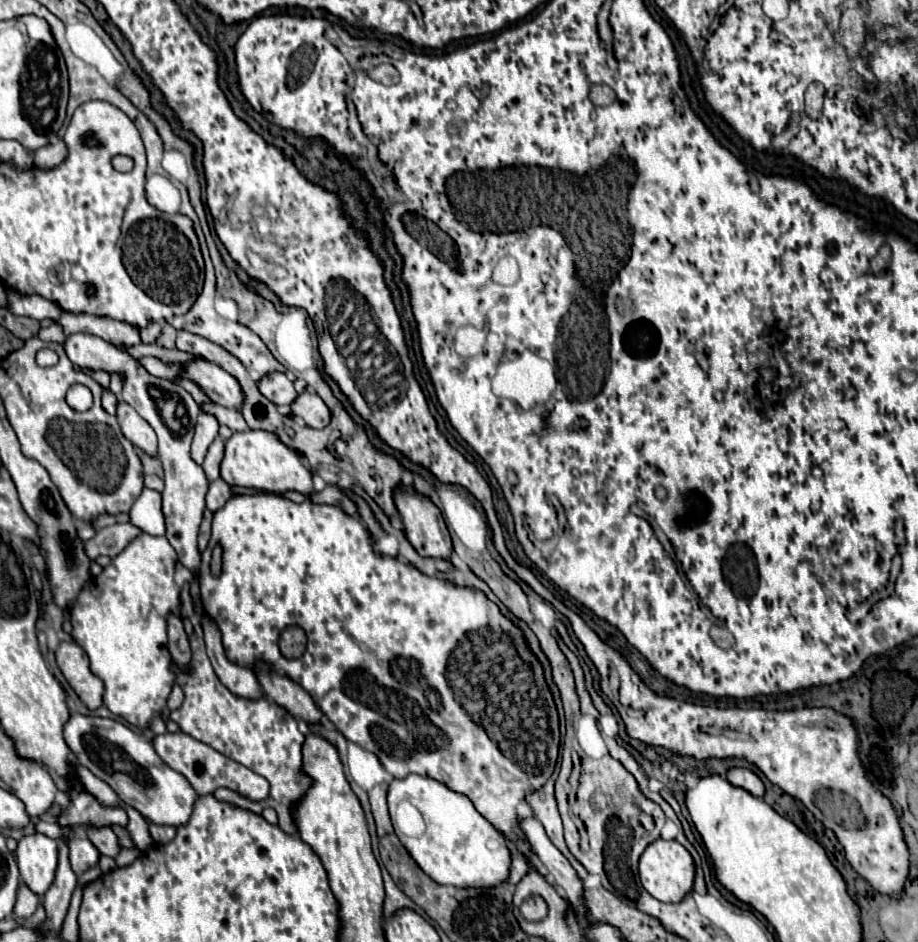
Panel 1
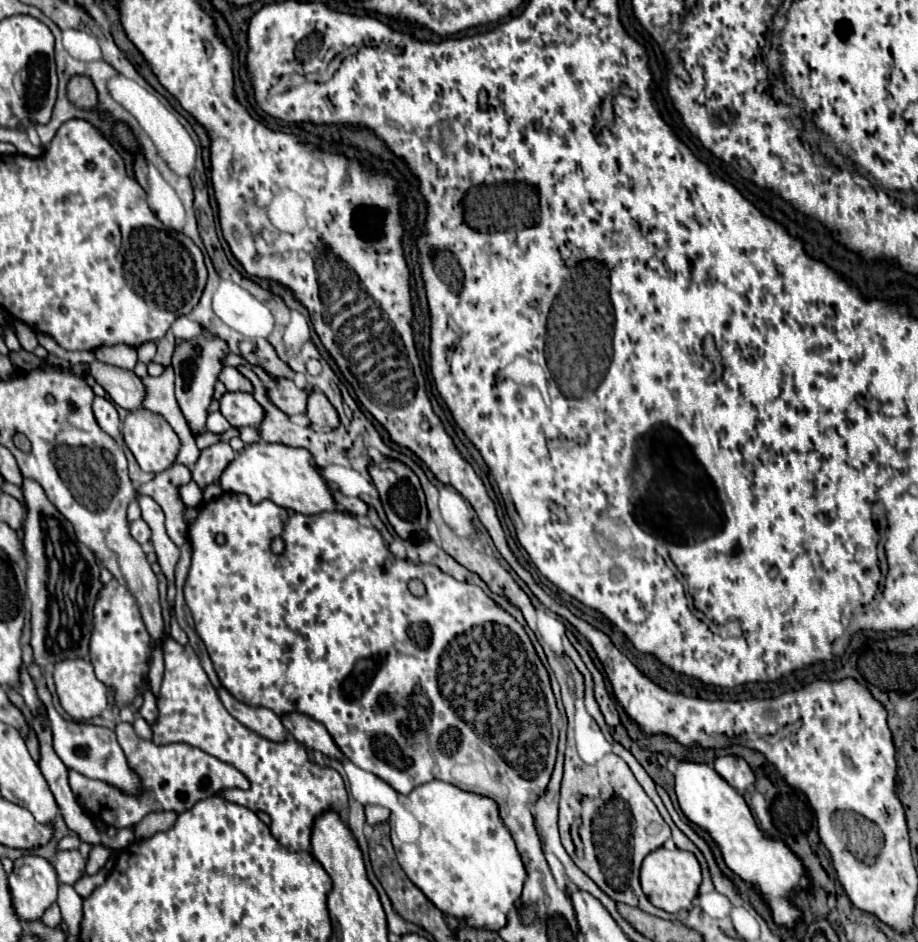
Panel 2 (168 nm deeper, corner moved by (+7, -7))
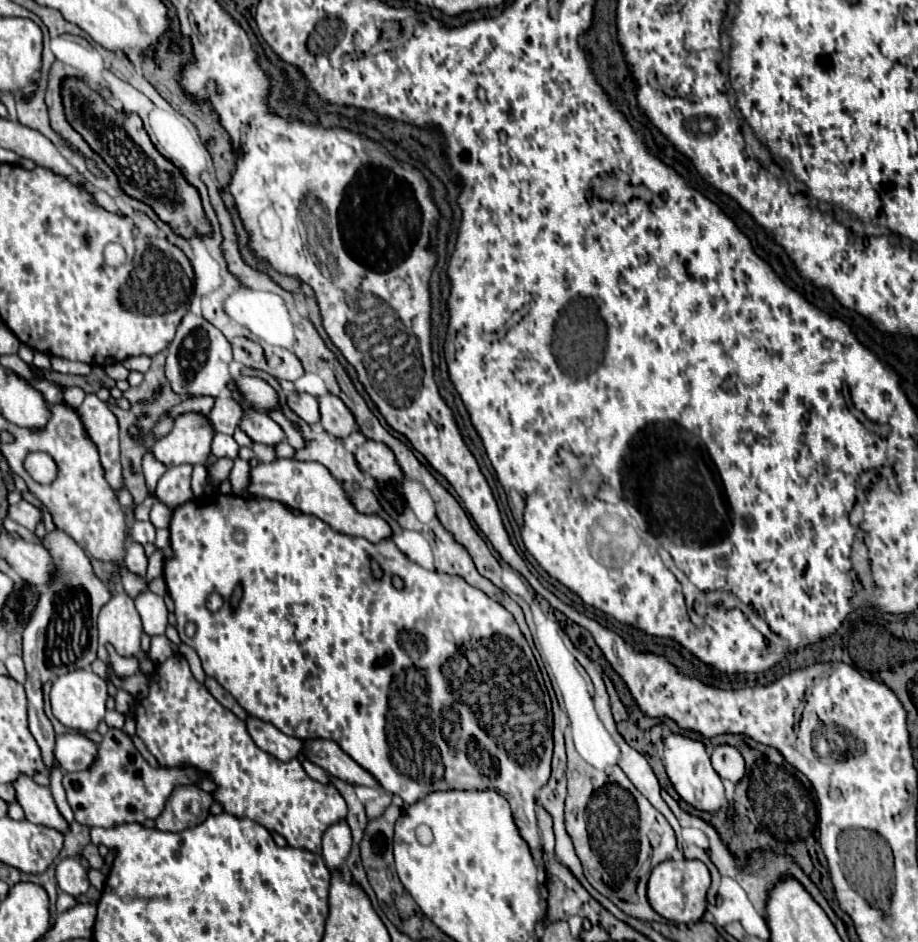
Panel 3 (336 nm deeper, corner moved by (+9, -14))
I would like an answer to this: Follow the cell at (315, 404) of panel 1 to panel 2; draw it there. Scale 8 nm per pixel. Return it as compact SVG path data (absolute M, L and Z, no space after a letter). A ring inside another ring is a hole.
M314 390L308 396L308 418L312 420L314 426L336 428L340 424L340 418L336 416L336 408L332 408L328 398L320 390Z

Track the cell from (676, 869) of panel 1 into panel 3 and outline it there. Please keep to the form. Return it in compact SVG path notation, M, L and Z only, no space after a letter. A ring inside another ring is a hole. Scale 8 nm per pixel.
M666 859L660 865L656 865L648 879L648 901L652 909L662 915L668 921L676 923L694 923L700 921L700 917L706 911L706 891L710 887L710 873L708 867L702 861L674 861Z

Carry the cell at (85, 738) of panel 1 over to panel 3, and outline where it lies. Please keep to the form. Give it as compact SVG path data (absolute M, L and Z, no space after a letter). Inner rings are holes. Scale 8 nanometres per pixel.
M64 733L56 737L54 757L64 771L86 771L98 759L98 745L82 733Z

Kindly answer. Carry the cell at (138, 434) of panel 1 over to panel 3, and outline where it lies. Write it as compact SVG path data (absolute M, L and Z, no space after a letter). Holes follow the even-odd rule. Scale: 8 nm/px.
M182 413L182 415L178 415L178 417L176 417L176 423L174 423L174 429L172 429L168 435L160 437L160 439L156 439L154 429L146 431L146 435L140 439L140 437L138 437L138 433L140 433L140 427L138 427L138 425L130 425L128 433L130 433L130 437L132 437L136 443L148 447L150 453L152 453L152 457L154 457L158 463L166 465L166 467L182 465L182 463L190 463L190 465L202 463L202 465L204 465L206 459L208 459L208 455L210 455L210 441L212 441L212 437L214 437L214 429L212 429L212 425L208 423L208 419L206 419L204 415L196 415L196 413Z

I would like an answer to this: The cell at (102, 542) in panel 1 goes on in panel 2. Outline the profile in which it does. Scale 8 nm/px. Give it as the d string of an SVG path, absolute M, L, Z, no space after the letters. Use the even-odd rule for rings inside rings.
M138 518L138 520L134 520L132 524L130 524L130 532L132 532L132 538L138 542L138 544L146 544L148 540L150 540L150 526L142 520L142 518Z

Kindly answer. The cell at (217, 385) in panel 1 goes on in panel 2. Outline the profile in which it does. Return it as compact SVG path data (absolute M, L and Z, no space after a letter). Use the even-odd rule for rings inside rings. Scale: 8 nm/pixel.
M226 392L220 398L222 416L232 426L258 426L264 420L264 408L256 402L252 394L246 392Z

